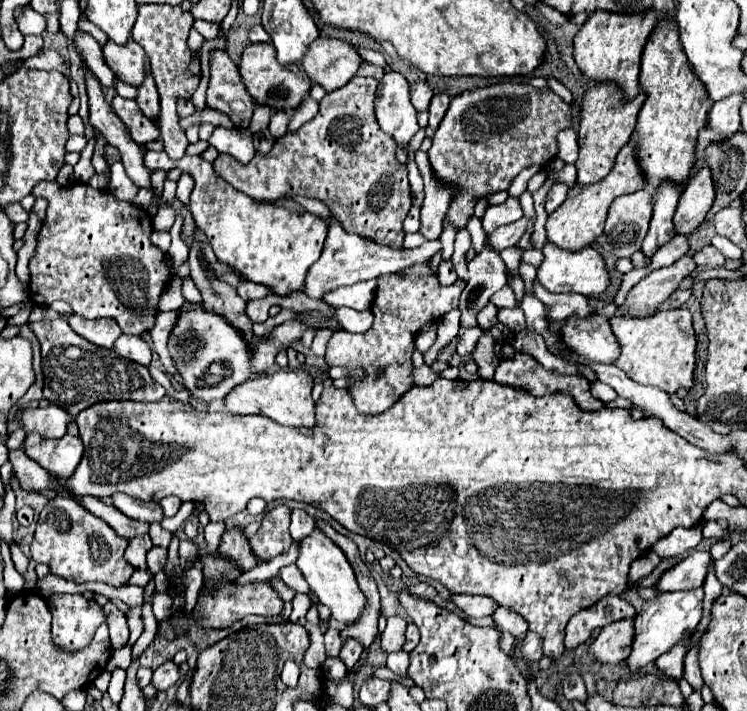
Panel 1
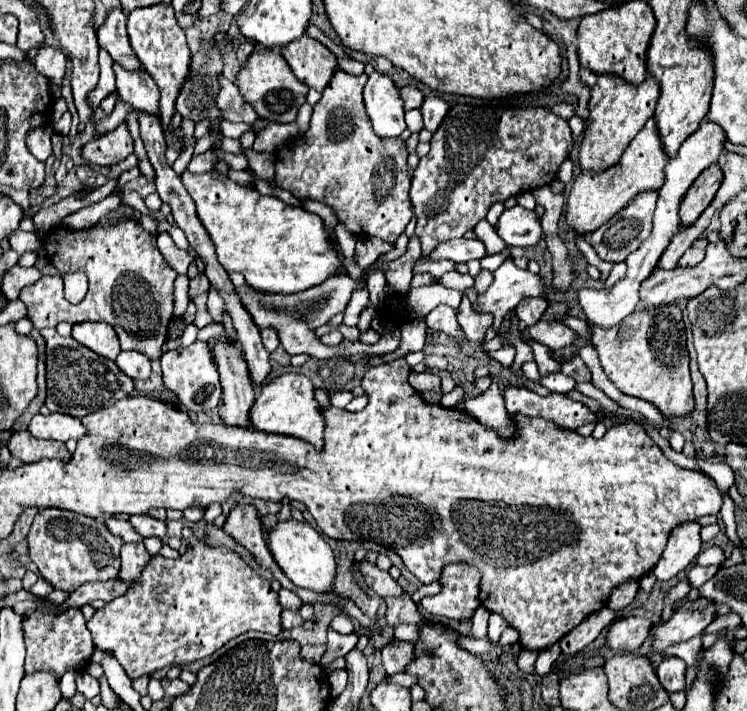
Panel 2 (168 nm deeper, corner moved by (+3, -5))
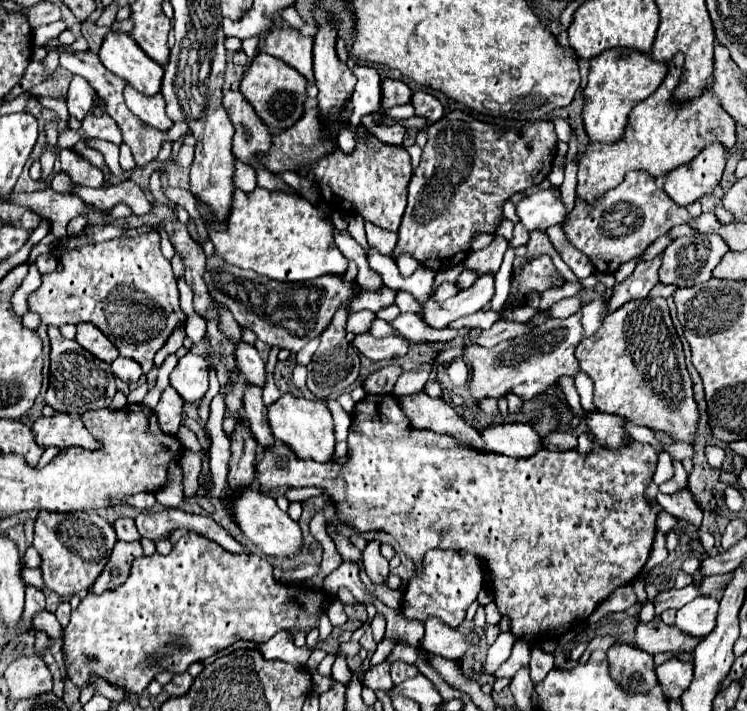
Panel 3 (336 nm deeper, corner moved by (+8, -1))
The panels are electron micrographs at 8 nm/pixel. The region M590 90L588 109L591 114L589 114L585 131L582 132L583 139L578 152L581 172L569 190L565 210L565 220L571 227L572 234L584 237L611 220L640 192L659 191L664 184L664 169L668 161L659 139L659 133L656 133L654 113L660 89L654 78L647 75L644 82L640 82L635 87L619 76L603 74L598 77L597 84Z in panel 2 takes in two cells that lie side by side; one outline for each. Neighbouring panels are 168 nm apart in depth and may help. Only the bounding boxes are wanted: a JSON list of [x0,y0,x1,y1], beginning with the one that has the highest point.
[[579,74,660,172],[565,117,667,237]]

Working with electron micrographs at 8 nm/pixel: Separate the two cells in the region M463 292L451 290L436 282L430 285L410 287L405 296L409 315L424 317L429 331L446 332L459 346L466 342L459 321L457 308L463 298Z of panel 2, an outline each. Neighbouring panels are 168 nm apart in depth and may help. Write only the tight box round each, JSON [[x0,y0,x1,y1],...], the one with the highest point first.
[[405,282,463,317],[425,303,467,346]]

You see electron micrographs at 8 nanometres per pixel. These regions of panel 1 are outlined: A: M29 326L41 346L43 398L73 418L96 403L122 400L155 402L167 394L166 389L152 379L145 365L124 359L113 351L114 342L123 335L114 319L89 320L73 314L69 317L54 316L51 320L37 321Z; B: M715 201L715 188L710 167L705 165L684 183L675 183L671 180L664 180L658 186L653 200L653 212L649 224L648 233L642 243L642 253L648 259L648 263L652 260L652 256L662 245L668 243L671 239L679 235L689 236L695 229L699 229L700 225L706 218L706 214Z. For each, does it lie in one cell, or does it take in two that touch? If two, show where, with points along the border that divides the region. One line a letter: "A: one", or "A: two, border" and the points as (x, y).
A: two, border (66, 317), (65, 319), (68, 324), (87, 340), (93, 344), (112, 349)
B: two, border (689, 180), (679, 194), (672, 217), (673, 225), (677, 232)

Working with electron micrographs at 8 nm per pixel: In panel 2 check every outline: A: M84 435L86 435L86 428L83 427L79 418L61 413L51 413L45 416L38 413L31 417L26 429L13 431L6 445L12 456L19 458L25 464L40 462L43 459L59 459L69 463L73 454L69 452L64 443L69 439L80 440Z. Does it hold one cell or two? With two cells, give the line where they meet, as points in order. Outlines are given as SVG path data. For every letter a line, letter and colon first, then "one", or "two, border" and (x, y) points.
A: two, border (27, 428), (35, 437), (64, 442)

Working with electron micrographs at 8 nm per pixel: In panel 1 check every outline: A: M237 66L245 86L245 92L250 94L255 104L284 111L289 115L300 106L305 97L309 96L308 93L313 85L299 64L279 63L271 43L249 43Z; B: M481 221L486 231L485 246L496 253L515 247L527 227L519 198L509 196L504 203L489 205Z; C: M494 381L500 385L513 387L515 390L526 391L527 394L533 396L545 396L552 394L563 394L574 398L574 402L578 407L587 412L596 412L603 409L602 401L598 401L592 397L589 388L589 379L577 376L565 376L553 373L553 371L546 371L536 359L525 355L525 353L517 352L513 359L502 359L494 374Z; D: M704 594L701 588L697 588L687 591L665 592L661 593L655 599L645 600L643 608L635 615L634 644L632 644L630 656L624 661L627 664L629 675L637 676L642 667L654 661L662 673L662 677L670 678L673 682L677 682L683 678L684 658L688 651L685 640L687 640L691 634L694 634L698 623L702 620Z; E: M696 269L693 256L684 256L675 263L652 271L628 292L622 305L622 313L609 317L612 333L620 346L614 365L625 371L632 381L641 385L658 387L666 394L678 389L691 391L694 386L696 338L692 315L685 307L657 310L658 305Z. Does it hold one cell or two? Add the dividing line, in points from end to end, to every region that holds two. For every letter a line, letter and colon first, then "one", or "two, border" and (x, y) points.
A: one
B: two, border (523, 218), (515, 222), (496, 226), (486, 234)
C: one
D: two, border (684, 642), (678, 642), (668, 651), (661, 654), (655, 661)
E: two, border (656, 309), (651, 314), (645, 316), (632, 316), (621, 313)

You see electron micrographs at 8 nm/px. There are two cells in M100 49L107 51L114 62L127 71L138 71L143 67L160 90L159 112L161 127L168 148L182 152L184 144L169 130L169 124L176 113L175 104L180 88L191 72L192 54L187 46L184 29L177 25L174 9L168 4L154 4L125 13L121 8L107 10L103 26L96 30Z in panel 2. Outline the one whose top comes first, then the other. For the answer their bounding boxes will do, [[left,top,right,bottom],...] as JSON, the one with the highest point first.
[[126,4,192,152],[96,8,141,71]]

